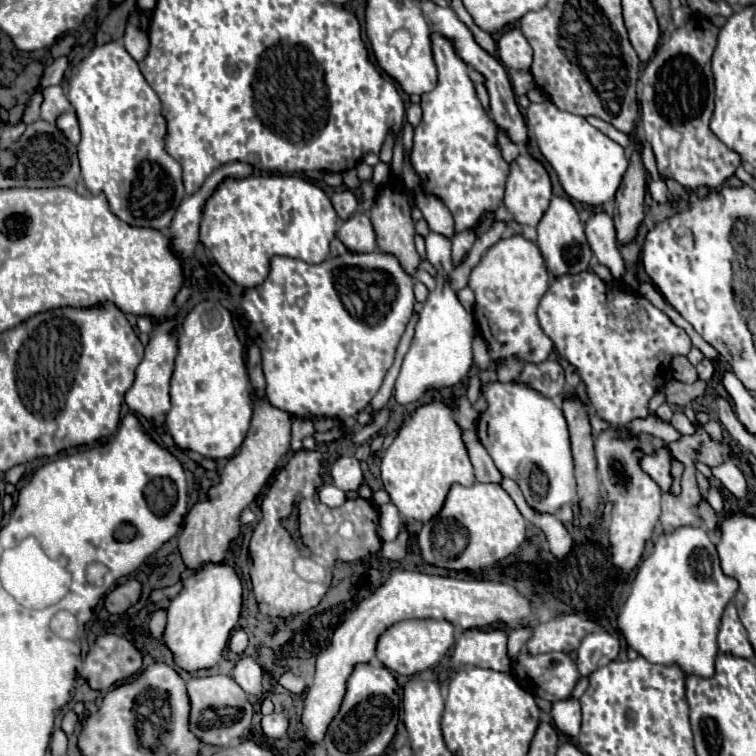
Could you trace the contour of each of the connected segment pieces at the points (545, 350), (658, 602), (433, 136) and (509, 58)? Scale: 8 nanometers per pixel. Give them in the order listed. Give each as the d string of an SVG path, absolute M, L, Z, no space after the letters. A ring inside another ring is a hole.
M520 234L496 242L472 270L468 286L476 294L474 318L496 366L502 366L512 356L522 362L540 364L552 352L552 340L542 332L536 318L536 308L548 284L550 276L540 250Z
M684 526L670 534L658 530L654 536L654 552L638 566L636 576L630 584L628 600L618 614L620 634L624 636L626 644L648 662L678 666L686 676L710 678L714 676L714 660L718 654L716 636L720 618L726 604L734 598L736 590L738 582L722 572L716 546L710 542L704 528Z
M432 32L432 52L434 52L434 62L438 66L438 84L434 90L422 94L420 106L424 116L420 126L414 128L414 146L410 152L410 162L422 182L422 190L426 194L440 198L454 218L454 230L464 232L474 228L486 212L496 212L500 208L510 166L502 158L502 150L496 140L498 134L496 124L490 118L490 114L482 108L480 100L476 98L474 84L468 78L468 66L456 56L450 40L446 40L436 32Z
M510 28L498 40L498 56L506 68L530 72L532 66L532 46L522 36L518 28Z

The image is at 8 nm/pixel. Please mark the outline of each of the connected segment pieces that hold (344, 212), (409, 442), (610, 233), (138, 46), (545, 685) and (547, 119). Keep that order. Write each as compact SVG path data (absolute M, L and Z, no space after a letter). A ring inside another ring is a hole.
M342 190L342 192L332 194L332 206L334 206L336 214L338 214L342 220L348 220L348 218L356 212L358 200L356 200L356 196L354 196L350 190Z
M446 402L426 404L402 424L396 440L384 452L382 484L400 514L418 522L428 522L442 510L452 484L474 484L474 468L462 442L462 430L452 418L452 410Z
M606 212L594 214L586 222L586 238L588 238L588 244L594 252L594 256L598 258L598 262L602 266L606 266L616 280L622 278L626 272L624 258L622 258L618 244L616 244L614 222Z
M138 12L130 16L130 22L128 22L128 28L126 28L126 34L124 34L124 48L128 50L128 54L134 58L134 60L142 60L148 52L148 36L140 30L138 26Z
M522 650L518 660L512 662L512 672L516 672L518 682L526 690L530 690L530 686L532 686L532 694L536 694L536 696L540 696L544 700L550 700L550 702L566 700L570 696L572 698L580 698L586 692L589 685L589 677L582 677L580 679L580 672L576 668L576 662L574 662L574 658L568 652L548 652L548 654L530 656L528 652ZM578 680L580 680L580 684L578 684ZM574 686L576 686L576 690L574 690Z
M552 102L530 104L526 110L526 120L528 128L532 128L536 136L540 152L556 170L560 184L570 198L592 206L604 204L614 198L628 168L628 158L622 146L590 126L584 116L558 110Z

